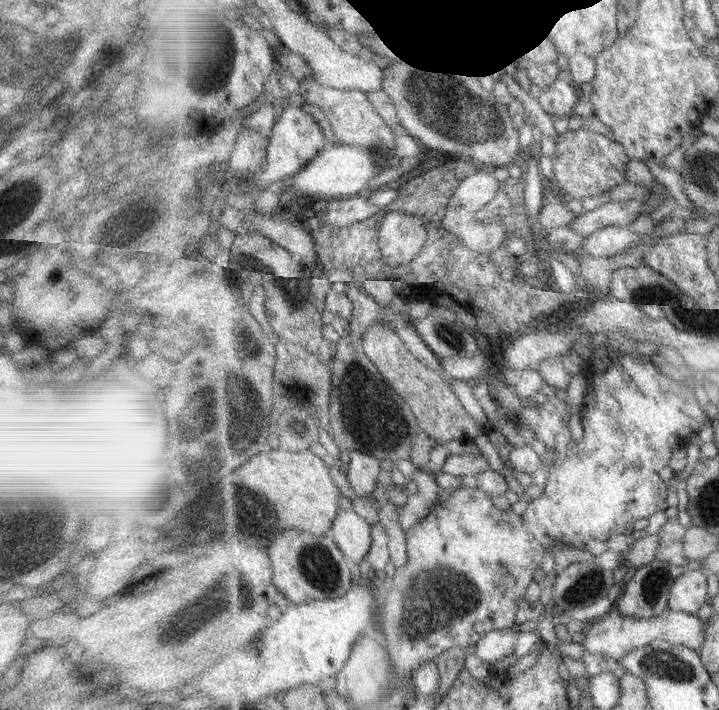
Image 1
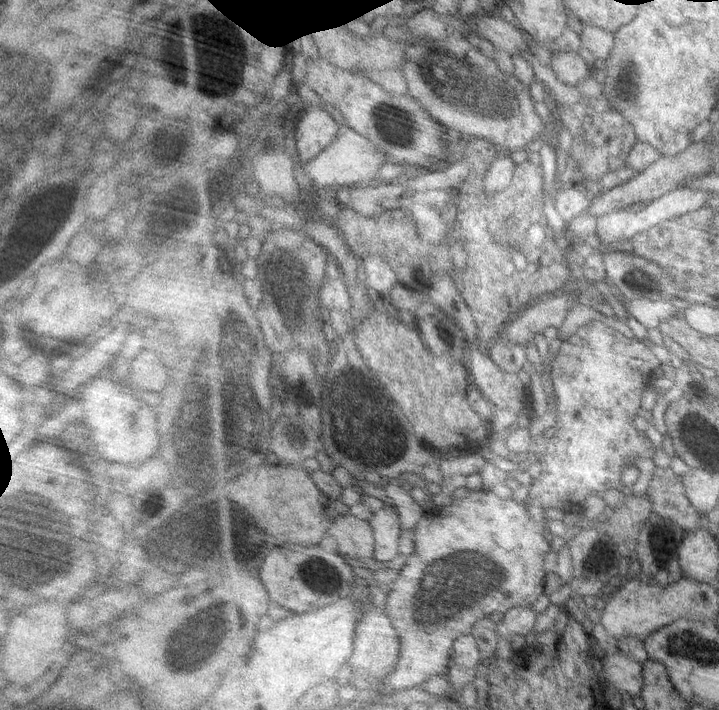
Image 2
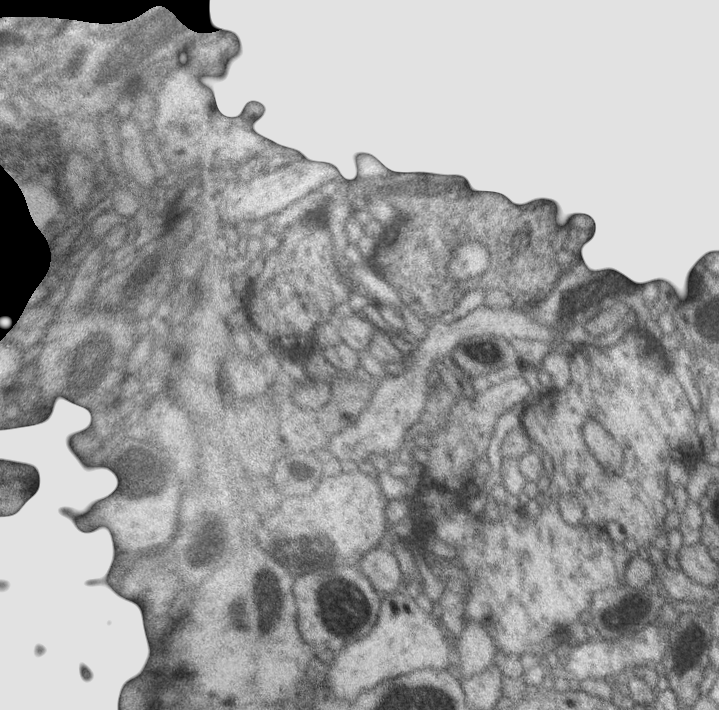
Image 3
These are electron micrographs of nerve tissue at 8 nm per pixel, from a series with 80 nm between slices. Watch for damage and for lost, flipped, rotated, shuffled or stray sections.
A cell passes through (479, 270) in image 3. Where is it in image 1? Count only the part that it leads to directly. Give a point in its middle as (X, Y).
(403, 234)

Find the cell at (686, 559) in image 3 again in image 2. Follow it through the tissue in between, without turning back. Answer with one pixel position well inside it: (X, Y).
(707, 488)

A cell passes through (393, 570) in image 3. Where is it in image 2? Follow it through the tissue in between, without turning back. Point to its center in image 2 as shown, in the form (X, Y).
(353, 534)

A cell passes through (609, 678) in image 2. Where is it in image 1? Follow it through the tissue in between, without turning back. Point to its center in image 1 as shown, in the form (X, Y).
(605, 690)

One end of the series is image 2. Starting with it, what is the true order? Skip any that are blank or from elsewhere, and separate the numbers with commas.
2, 1, 3

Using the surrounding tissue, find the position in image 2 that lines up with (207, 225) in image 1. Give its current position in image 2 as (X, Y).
(237, 216)

